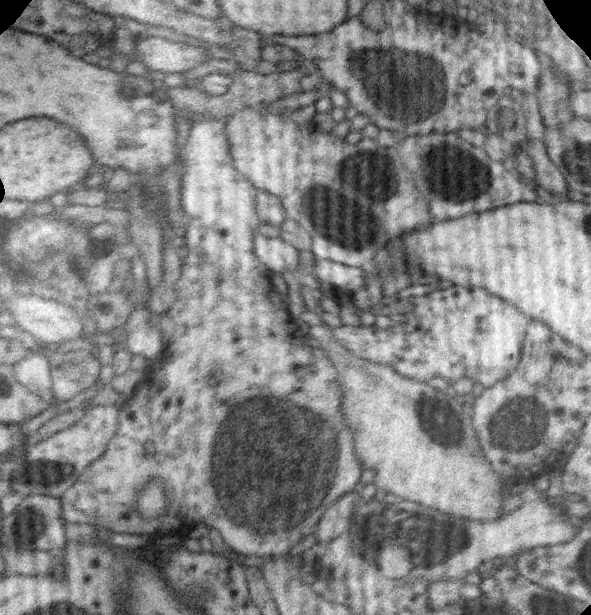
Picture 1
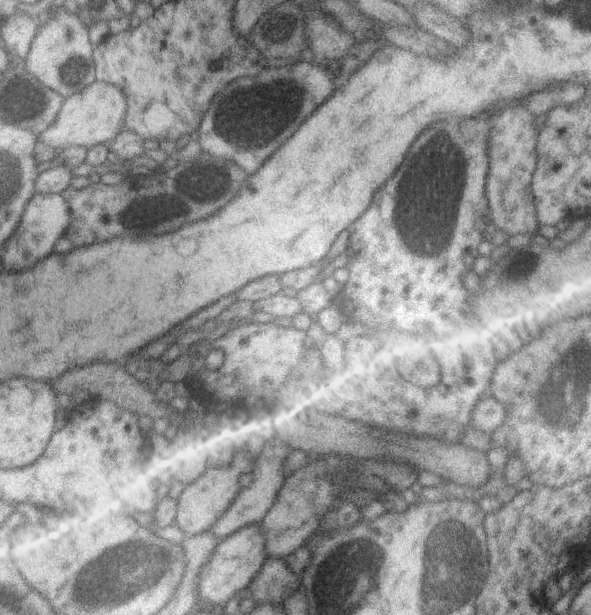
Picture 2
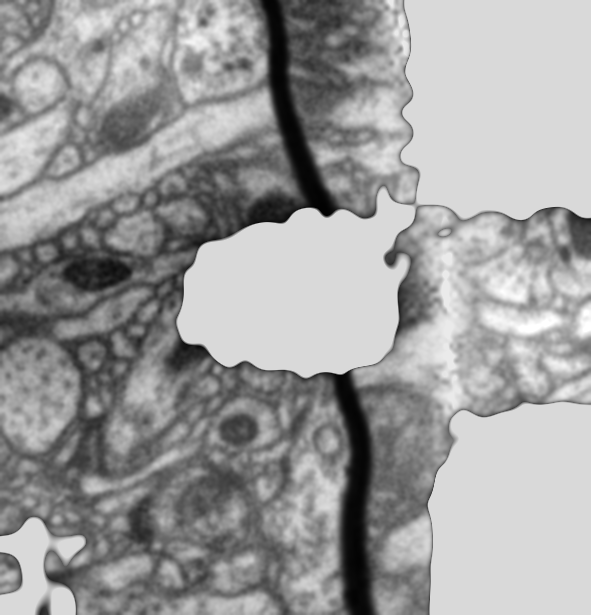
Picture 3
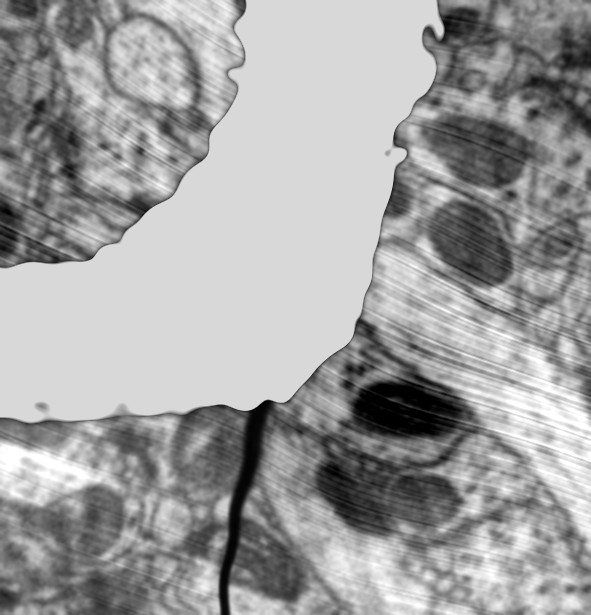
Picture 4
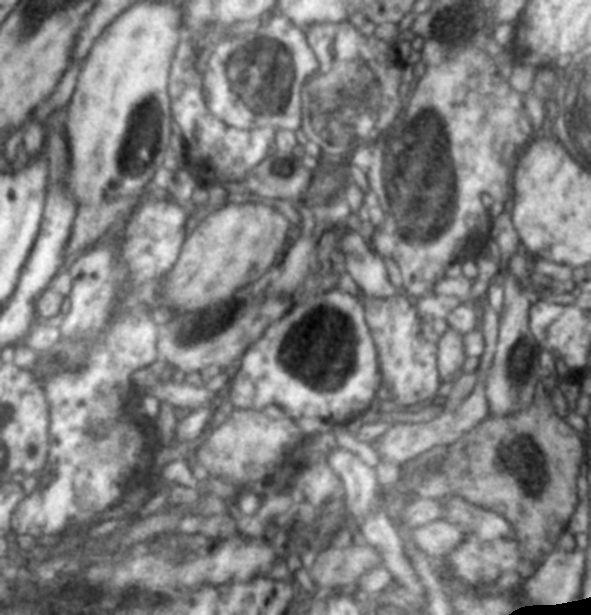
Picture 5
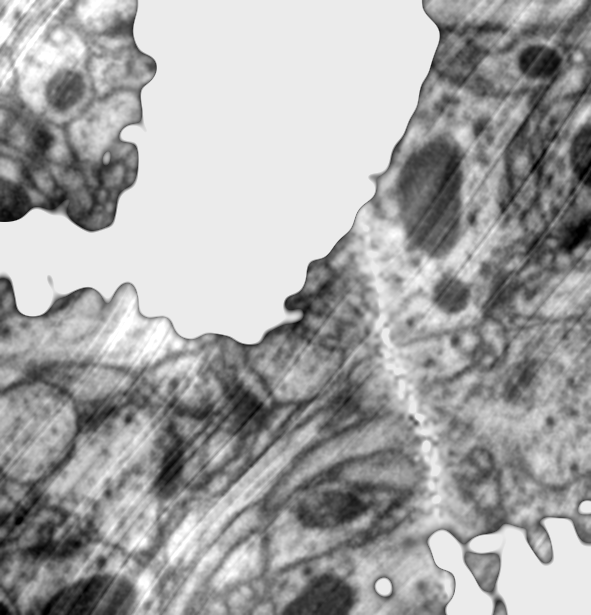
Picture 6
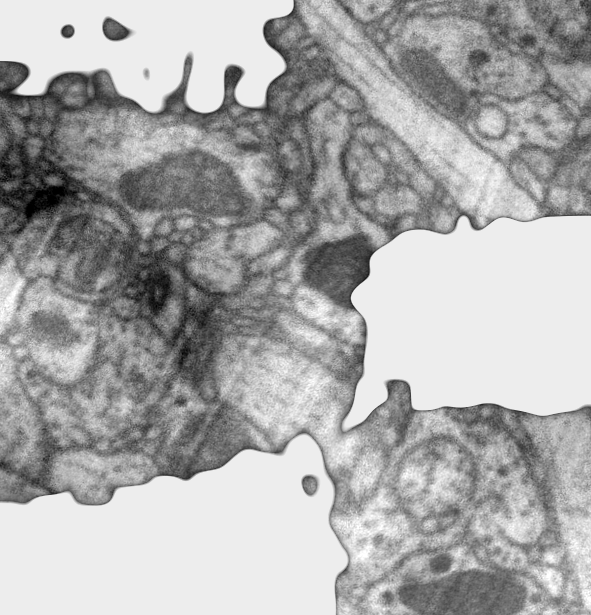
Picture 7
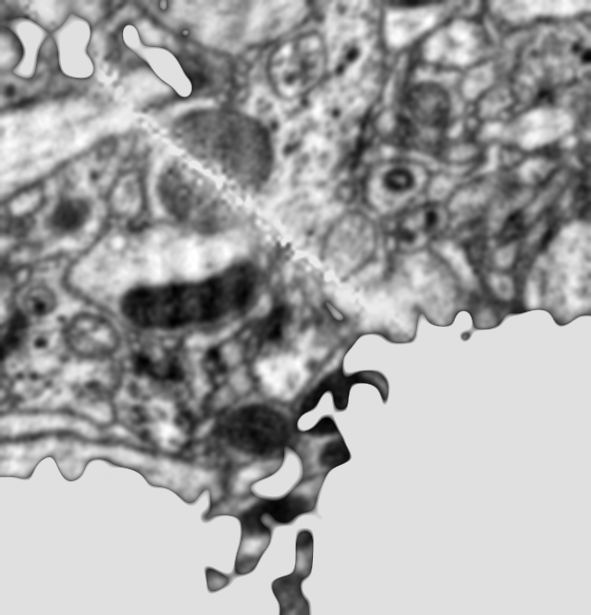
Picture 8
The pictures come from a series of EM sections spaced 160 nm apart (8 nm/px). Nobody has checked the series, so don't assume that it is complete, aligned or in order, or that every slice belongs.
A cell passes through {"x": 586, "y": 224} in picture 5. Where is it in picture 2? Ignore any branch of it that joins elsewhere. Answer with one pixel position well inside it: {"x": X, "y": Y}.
{"x": 9, "y": 426}

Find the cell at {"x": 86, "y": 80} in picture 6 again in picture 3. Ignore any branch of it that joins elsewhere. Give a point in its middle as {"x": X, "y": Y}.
{"x": 39, "y": 84}

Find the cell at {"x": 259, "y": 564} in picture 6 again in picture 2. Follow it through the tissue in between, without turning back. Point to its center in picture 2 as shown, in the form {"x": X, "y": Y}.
{"x": 232, "y": 565}

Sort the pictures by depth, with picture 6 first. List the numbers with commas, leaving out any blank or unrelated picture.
6, 2, 4, 1, 8, 3, 7, 5

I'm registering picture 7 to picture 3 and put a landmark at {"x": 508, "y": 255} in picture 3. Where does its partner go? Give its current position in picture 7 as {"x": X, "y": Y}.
{"x": 405, "y": 531}

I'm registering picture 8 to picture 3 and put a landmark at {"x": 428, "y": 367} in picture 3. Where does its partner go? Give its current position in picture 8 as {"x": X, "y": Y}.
{"x": 170, "y": 243}

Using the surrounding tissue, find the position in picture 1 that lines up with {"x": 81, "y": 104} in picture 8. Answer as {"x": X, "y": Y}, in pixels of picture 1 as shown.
{"x": 335, "y": 612}

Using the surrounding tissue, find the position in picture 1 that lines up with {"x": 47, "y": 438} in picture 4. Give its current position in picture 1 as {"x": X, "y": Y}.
{"x": 107, "y": 533}

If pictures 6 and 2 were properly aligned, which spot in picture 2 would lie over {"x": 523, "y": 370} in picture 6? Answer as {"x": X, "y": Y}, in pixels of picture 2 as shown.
{"x": 558, "y": 367}

